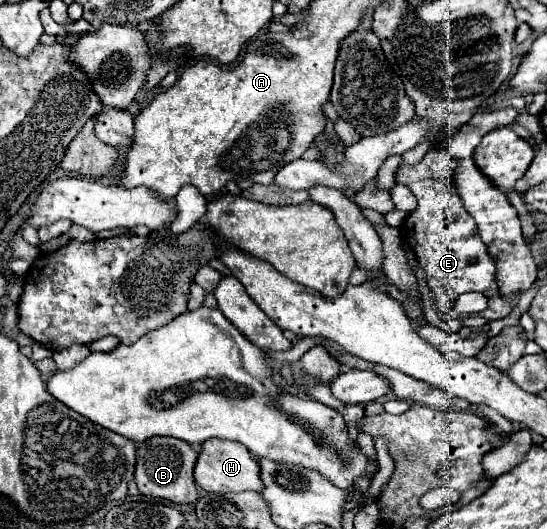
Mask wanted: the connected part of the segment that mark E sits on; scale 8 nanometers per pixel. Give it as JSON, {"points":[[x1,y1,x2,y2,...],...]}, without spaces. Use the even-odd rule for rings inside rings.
{"points":[[418,180,410,184,410,190,417,199,417,208,406,216,406,220,400,226,402,240,410,246,410,250,416,254,420,268,426,272,426,282,436,296,438,312,440,316,448,314,454,306,460,294,464,292,482,292,488,298,488,308,480,312,478,316,498,320,506,318,512,308,518,304,518,296,514,298,502,298,496,286,496,262,488,254,484,242,480,242,478,234,464,236,464,218,466,216,454,216,450,212,450,206,438,206,436,186,444,186,439,180],[470,256,478,258,478,264,470,264]]}

